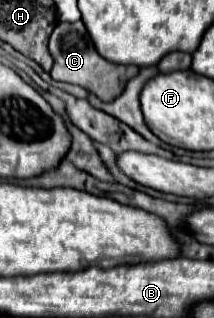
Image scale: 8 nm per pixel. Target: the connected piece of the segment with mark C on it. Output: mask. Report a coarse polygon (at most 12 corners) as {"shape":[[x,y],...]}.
{"shape":[[82,20],[58,22],[50,76],[104,102],[138,74],[96,52]]}

